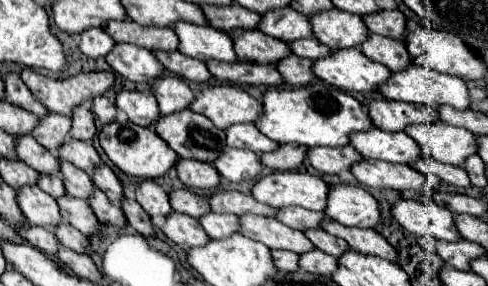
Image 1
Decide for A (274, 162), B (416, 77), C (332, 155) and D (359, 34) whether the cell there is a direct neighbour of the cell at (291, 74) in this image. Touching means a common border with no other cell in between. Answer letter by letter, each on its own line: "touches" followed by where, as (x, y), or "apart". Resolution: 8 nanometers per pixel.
A: apart
B: apart
C: apart
D: apart

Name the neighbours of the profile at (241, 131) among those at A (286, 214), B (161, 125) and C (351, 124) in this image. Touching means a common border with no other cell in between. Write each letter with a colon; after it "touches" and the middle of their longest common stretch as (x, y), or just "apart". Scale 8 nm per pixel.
A: apart
B: touches (225, 137)
C: touches (265, 135)

